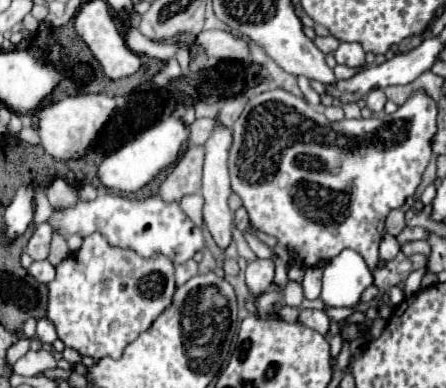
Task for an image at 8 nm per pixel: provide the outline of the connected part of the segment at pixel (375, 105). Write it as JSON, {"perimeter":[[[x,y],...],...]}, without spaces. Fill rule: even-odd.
{"perimeter":[[[373,89],[373,91],[367,95],[367,99],[365,99],[367,107],[369,107],[373,113],[381,113],[383,107],[385,107],[385,101],[387,101],[387,97],[385,97],[385,93],[383,93],[381,89]]]}

